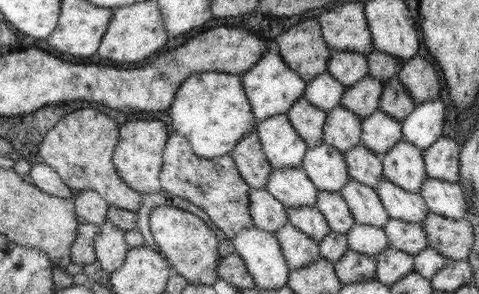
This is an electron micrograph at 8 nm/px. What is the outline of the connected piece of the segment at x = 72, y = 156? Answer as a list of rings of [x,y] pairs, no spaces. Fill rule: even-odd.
[[[78,109],[66,115],[58,125],[54,125],[46,133],[46,137],[40,143],[39,153],[42,162],[54,168],[70,189],[94,190],[109,205],[137,213],[142,204],[142,193],[128,187],[118,175],[112,160],[116,143],[118,143],[118,123],[114,119],[96,109]]]

